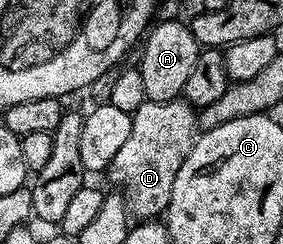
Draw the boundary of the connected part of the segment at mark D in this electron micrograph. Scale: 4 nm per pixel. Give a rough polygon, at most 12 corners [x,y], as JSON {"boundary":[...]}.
{"boundary":[[186,99],[147,100],[109,177],[136,221],[162,217],[197,139]]}

